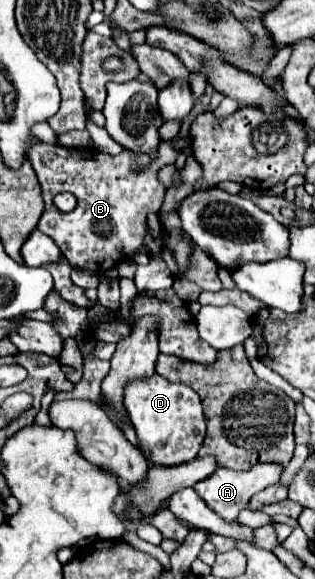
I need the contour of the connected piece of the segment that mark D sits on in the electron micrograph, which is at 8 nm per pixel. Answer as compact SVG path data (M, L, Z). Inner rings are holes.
M154 374L148 380L138 380L124 388L124 406L130 414L132 426L140 440L140 452L150 466L178 466L198 456L206 436L206 422L202 414L200 396L184 384L174 384Z

